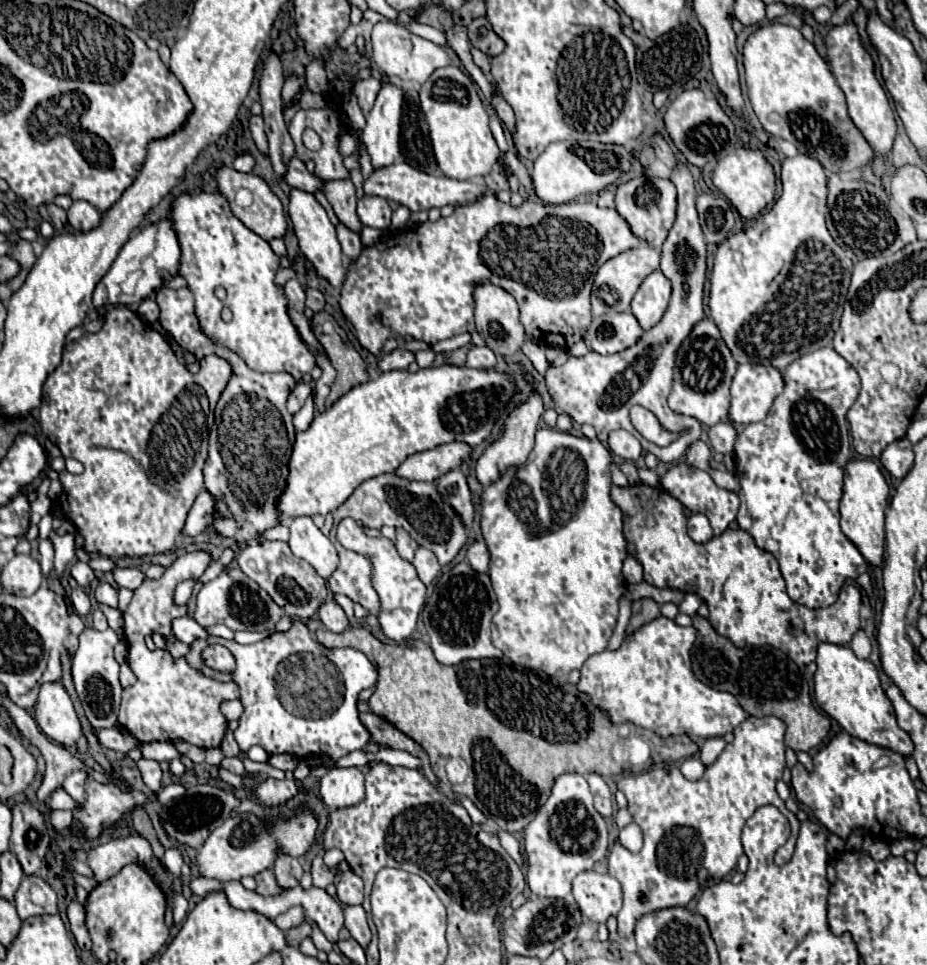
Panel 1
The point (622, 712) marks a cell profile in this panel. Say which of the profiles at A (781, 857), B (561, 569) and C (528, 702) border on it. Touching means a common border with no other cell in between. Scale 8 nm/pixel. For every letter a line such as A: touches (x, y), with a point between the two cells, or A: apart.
A: touches (740, 724)
B: touches (592, 655)
C: touches (605, 711)

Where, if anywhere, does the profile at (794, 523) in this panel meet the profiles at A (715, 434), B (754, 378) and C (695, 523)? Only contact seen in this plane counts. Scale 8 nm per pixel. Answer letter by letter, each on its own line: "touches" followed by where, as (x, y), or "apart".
A: touches (735, 440)
B: touches (770, 406)
C: apart

